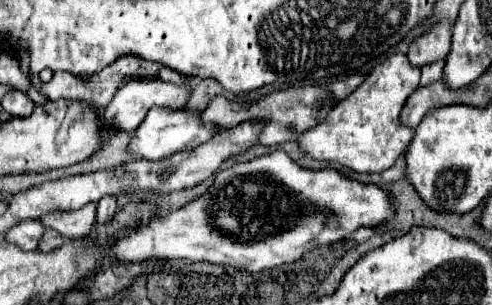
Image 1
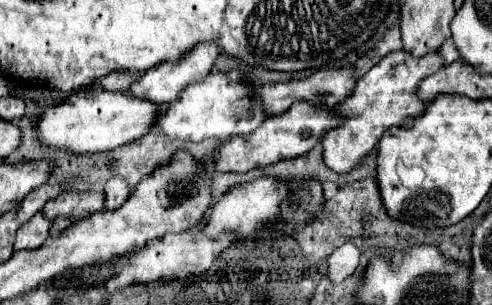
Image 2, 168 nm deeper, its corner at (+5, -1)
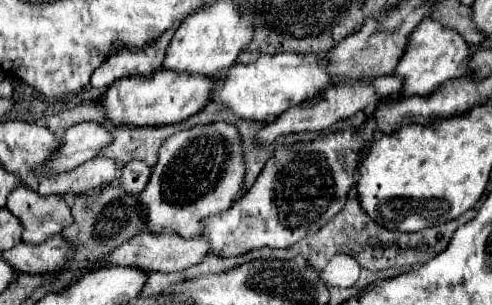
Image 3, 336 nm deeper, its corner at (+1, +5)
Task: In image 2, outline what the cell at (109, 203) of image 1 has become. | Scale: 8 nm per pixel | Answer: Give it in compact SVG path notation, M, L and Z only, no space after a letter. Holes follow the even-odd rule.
M115 176L105 184L105 210L117 210L129 198L129 186L123 178Z

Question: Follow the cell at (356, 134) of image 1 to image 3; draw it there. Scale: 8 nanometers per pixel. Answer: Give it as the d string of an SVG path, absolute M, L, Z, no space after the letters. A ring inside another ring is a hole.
M425 18L425 22L421 22L419 28L411 34L409 46L395 68L395 74L405 80L401 96L413 96L413 94L427 96L445 80L459 78L461 66L465 66L465 62L469 62L471 56L473 56L473 52L471 52L469 44L457 30L443 26L435 18Z

